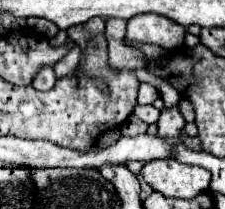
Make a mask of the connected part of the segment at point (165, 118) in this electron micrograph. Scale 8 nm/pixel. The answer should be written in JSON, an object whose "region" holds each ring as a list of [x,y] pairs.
{"region":[[[169,107],[169,109],[161,109],[161,119],[157,121],[159,125],[159,137],[169,137],[173,139],[175,143],[179,143],[179,135],[181,135],[181,129],[185,125],[185,119],[181,117],[179,113],[179,107]]]}

